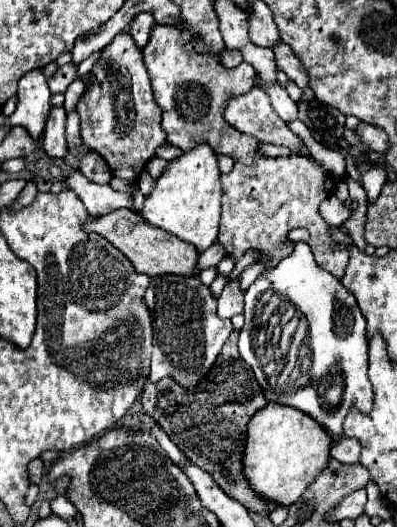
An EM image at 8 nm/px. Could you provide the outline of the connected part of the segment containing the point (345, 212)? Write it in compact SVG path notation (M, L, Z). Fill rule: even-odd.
M329 196L325 202L321 202L319 206L319 214L323 216L323 220L331 226L341 226L349 216L351 210L345 208L344 201L337 200L335 196Z

